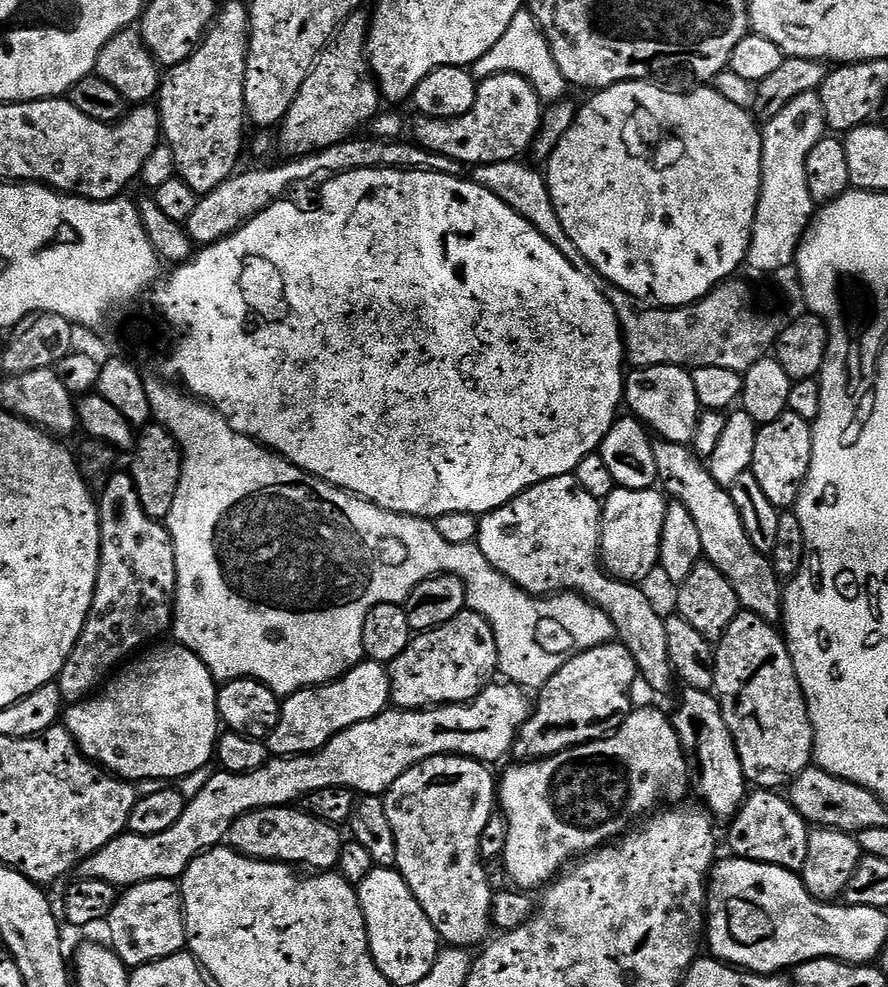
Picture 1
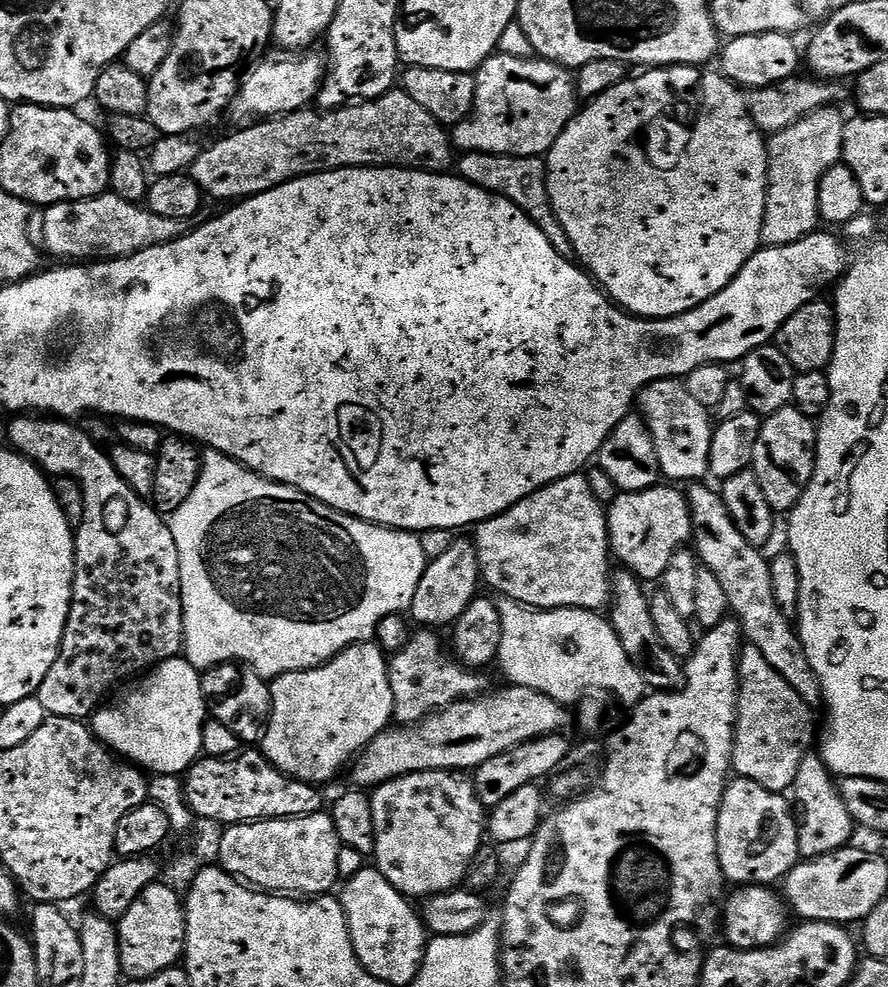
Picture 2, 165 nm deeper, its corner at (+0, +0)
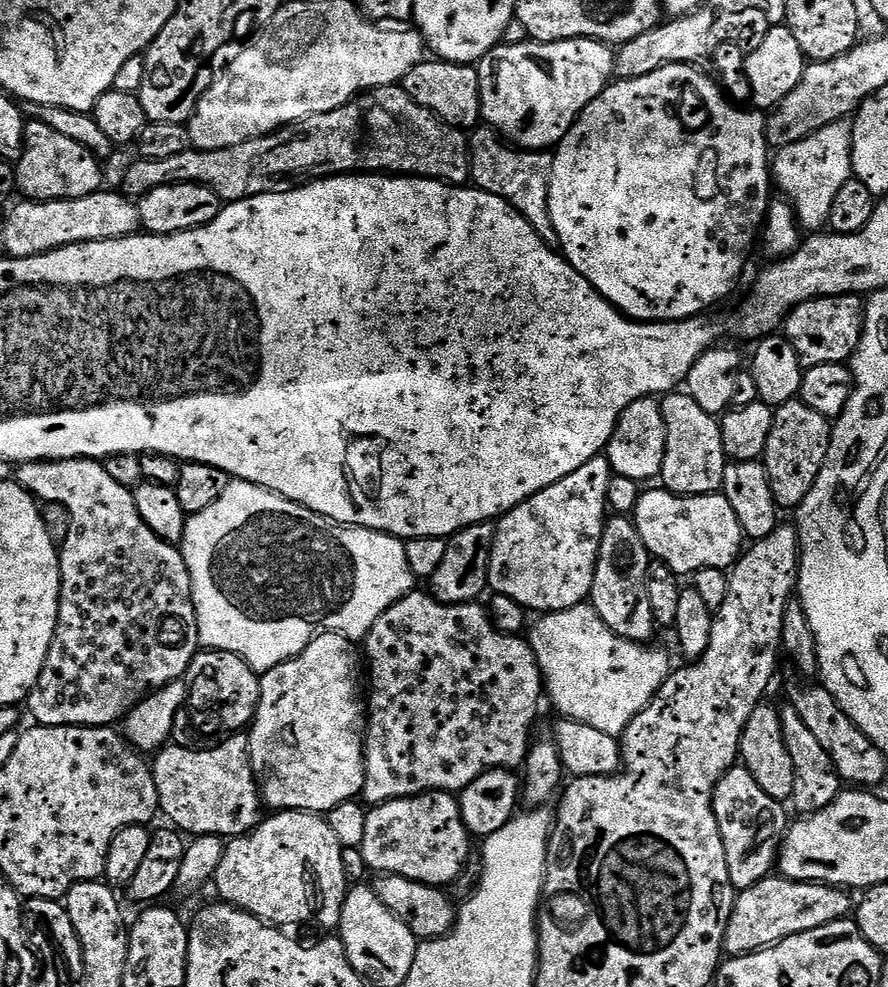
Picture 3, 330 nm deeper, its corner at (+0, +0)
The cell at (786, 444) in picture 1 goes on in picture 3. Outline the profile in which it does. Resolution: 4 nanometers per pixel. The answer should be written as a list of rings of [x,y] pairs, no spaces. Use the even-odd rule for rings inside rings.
[[[797,398],[775,409],[762,463],[768,471],[772,493],[781,509],[799,509],[826,462],[831,441],[832,424],[829,417],[818,414],[818,410],[810,410],[803,400]]]

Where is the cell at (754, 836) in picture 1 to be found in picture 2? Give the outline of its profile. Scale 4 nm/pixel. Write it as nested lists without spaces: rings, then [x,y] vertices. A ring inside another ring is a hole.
[[[732,778],[724,790],[724,797],[718,810],[718,862],[724,871],[725,881],[732,886],[772,886],[783,881],[788,871],[801,863],[798,850],[798,820],[794,815],[793,805],[787,795],[771,792],[758,782],[743,778]]]

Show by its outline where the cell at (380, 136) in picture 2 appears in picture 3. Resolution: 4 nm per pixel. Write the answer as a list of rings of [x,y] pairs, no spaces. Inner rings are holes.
[[[403,87],[370,88],[338,110],[302,118],[268,136],[259,136],[226,150],[189,147],[187,152],[161,160],[133,159],[133,164],[124,172],[122,192],[129,198],[139,198],[158,186],[201,184],[214,190],[221,201],[231,202],[248,200],[251,196],[267,192],[287,192],[289,188],[305,182],[345,174],[411,174],[425,176],[427,180],[443,180],[449,186],[464,186],[470,180],[468,142],[469,137],[461,129],[450,126],[446,121],[439,120],[430,110],[418,106],[418,102],[414,102],[414,98],[410,98]]]

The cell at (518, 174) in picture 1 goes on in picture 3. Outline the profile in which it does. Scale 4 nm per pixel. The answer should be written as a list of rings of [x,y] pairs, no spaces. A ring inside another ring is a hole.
[[[487,126],[477,127],[471,133],[468,151],[471,183],[483,192],[502,198],[511,208],[521,212],[547,244],[559,245],[560,239],[550,222],[548,209],[548,183],[552,173],[553,153],[548,150],[525,150],[515,147],[499,132]]]

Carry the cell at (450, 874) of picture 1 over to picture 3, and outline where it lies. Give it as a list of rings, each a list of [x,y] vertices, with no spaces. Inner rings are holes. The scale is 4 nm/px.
[[[423,792],[420,796],[407,796],[401,800],[388,800],[367,809],[366,838],[360,843],[365,869],[376,874],[401,876],[414,882],[448,886],[468,860],[470,834],[462,822],[459,799],[450,792]]]

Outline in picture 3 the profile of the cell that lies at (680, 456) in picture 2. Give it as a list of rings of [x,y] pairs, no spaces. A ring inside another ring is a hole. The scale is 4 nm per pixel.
[[[684,390],[667,393],[660,400],[660,409],[666,422],[666,450],[659,475],[663,487],[680,496],[719,493],[724,486],[726,463],[719,419],[702,410],[702,406]]]

